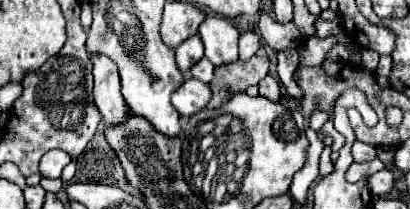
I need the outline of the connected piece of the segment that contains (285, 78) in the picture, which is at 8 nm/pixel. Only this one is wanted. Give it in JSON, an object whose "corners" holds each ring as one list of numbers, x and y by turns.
{"corners":[[296,48,281,51,277,54,277,72,281,83,296,101,302,98,302,91,293,80,294,69,299,64,299,55]]}

